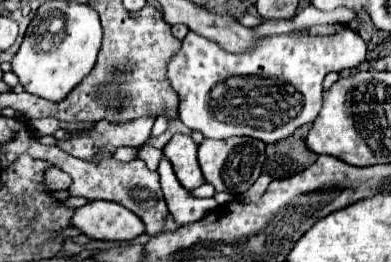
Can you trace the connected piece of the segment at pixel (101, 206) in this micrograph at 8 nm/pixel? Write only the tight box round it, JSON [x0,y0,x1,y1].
[72,201,144,241]

